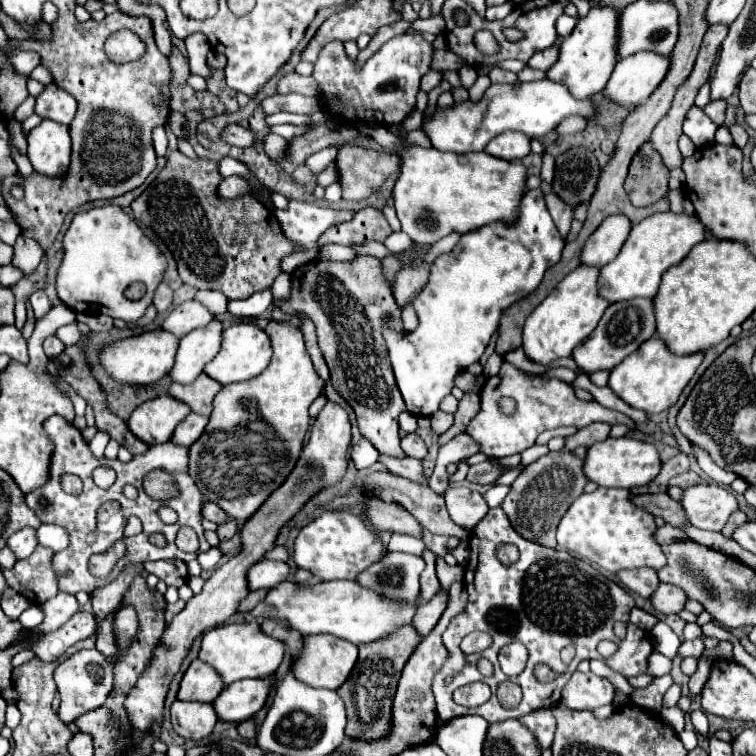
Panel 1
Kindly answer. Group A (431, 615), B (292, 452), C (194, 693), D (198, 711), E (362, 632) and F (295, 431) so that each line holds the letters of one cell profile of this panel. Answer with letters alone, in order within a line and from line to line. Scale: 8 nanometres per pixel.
A
B F
C
D
E

